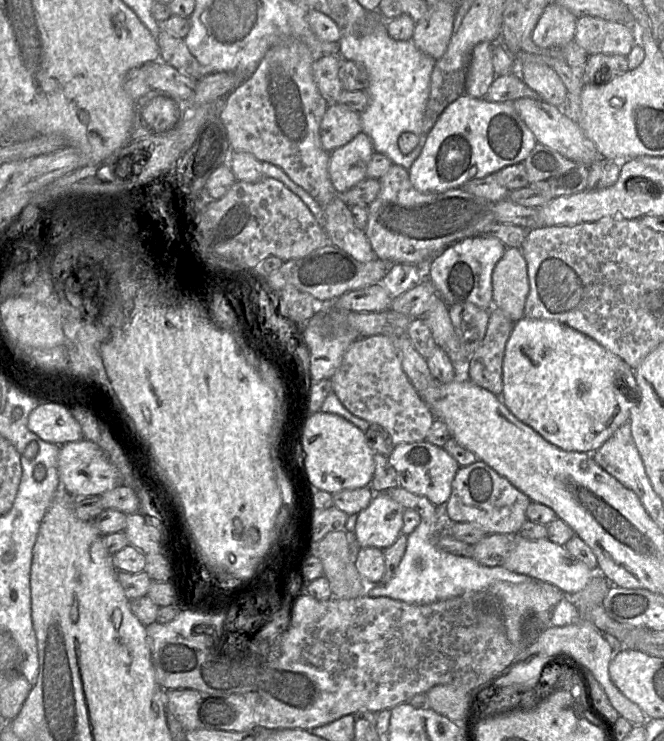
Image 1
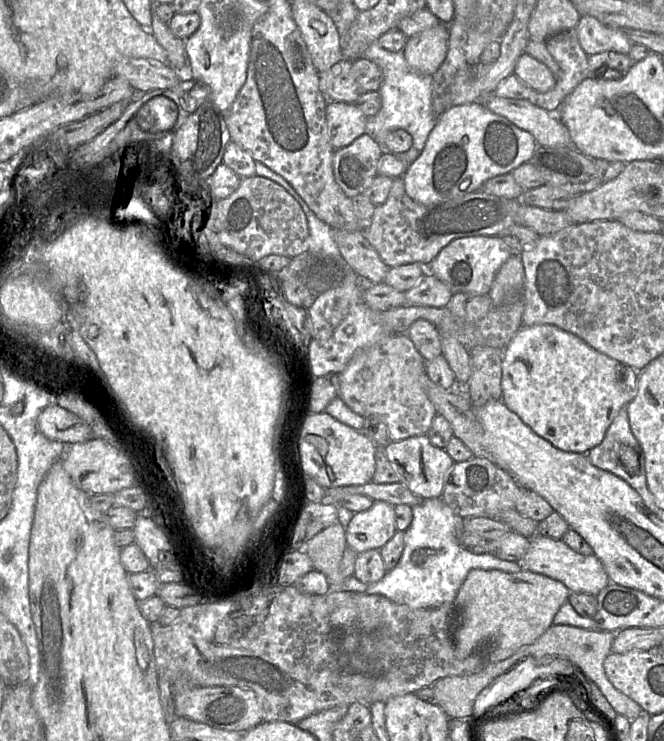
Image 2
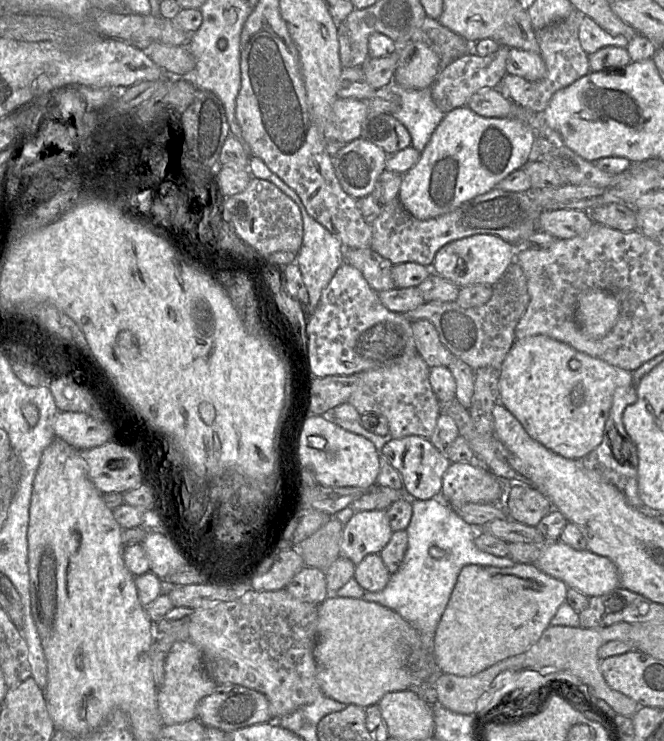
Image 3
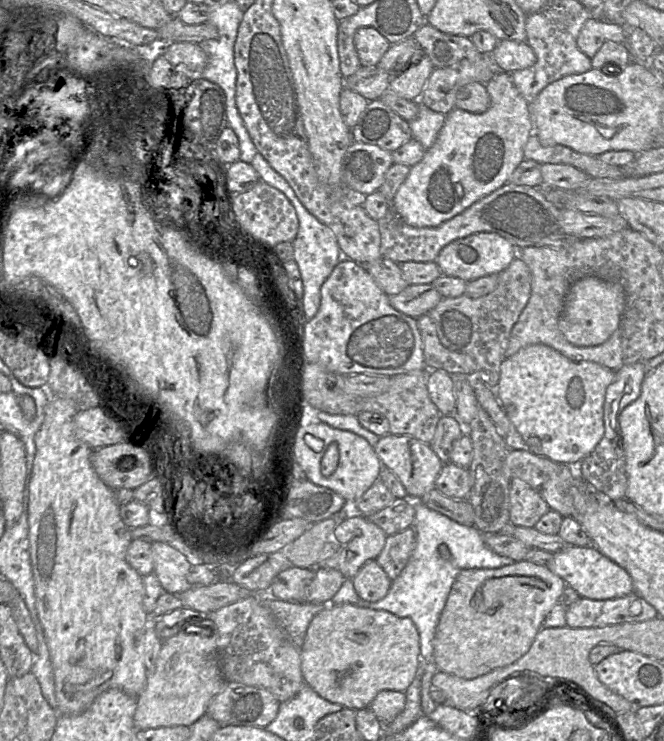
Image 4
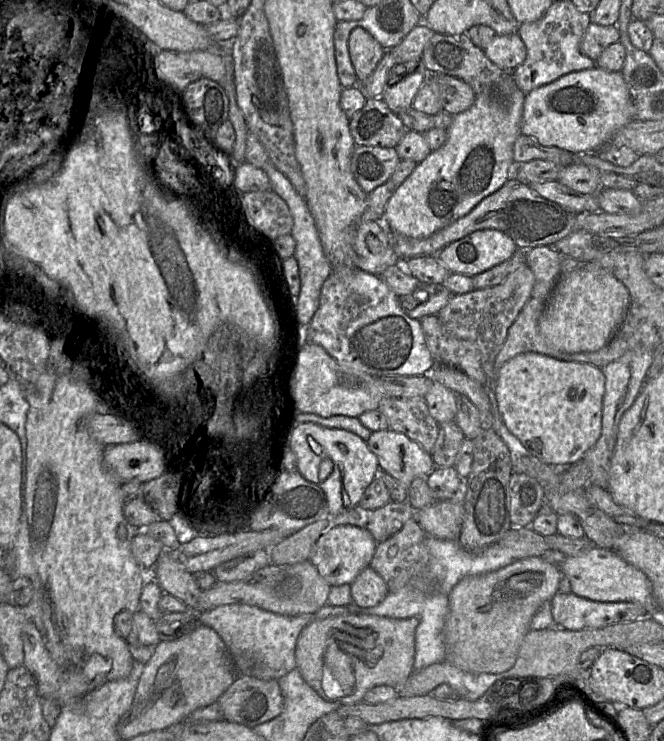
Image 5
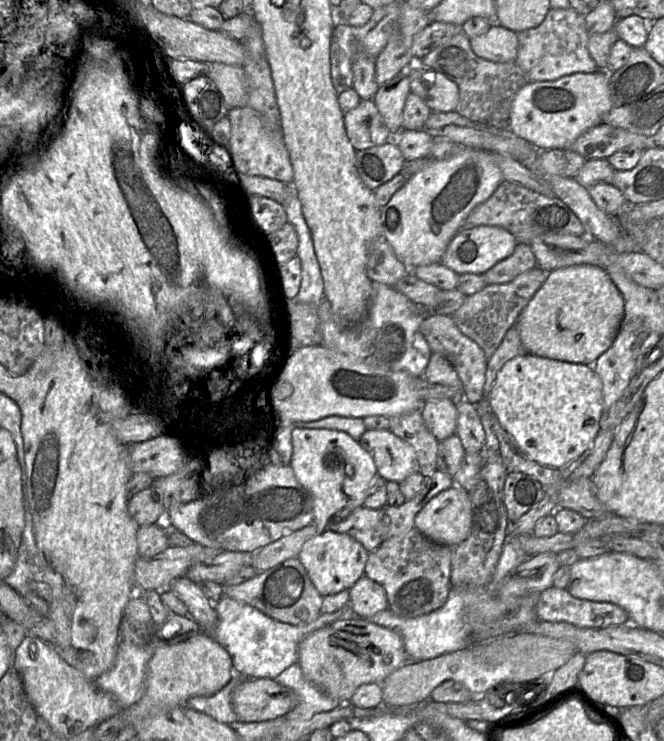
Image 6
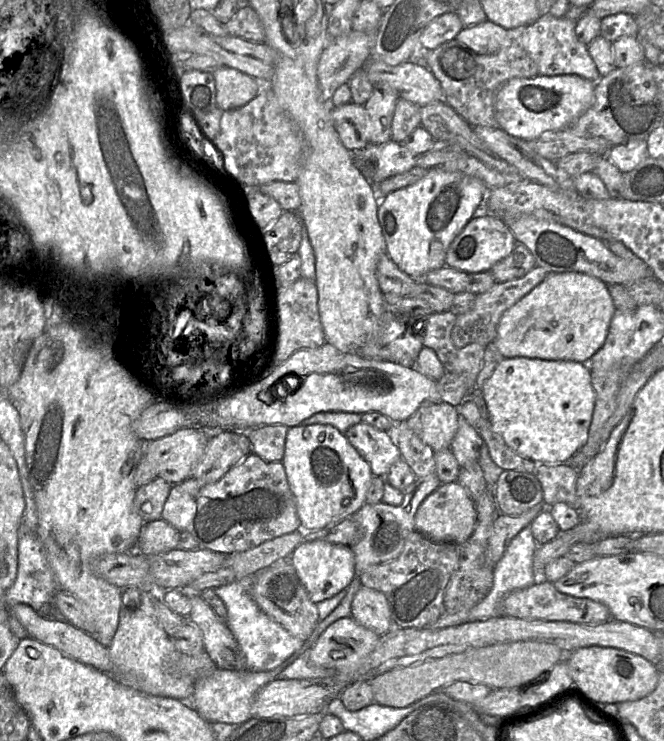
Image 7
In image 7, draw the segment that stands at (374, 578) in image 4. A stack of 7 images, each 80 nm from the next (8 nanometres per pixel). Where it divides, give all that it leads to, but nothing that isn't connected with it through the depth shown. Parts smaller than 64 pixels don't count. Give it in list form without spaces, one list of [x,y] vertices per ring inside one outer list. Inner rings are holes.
[[[361,585],[356,592],[350,616],[378,635],[384,635],[393,628],[392,614],[385,594],[366,586]]]

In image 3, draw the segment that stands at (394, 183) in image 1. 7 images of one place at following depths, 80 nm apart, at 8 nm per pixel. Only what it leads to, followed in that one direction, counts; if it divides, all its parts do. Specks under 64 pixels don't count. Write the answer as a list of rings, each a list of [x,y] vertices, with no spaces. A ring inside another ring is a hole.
[[[494,188],[476,196],[453,211],[428,220],[411,215],[397,198],[383,206],[381,213],[371,224],[371,248],[393,265],[406,262],[431,267],[435,255],[447,243],[477,234],[496,235],[517,245],[540,230],[541,208],[527,192],[510,192]]]

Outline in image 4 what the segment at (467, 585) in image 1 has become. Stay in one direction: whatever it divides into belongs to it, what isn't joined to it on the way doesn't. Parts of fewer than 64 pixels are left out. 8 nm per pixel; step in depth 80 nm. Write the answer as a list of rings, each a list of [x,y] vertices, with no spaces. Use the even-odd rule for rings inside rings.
[[[419,500],[413,501],[415,517],[412,526],[416,532],[416,546],[400,575],[391,581],[391,587],[386,596],[376,602],[365,601],[355,591],[353,579],[345,579],[330,603],[334,605],[349,603],[374,610],[386,610],[413,621],[420,637],[421,661],[408,687],[412,687],[413,693],[418,696],[423,716],[430,714],[437,705],[430,697],[431,680],[438,670],[433,661],[434,637],[440,616],[458,574],[465,569],[500,568],[511,565],[515,561],[489,549],[483,540],[483,534],[475,526],[460,524],[431,510]]]

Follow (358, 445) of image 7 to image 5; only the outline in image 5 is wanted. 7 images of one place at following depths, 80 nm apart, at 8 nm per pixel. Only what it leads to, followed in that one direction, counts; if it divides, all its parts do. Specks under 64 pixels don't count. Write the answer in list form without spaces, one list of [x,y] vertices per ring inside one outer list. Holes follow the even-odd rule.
[[[390,428],[372,432],[366,443],[376,455],[379,468],[393,476],[406,489],[415,478],[426,478],[436,467],[431,453],[426,452],[417,442],[403,433],[395,432]]]

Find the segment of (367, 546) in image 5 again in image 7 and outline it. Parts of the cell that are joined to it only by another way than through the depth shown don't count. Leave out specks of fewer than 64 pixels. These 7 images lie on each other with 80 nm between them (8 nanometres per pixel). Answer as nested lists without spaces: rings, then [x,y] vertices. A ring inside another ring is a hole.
[[[322,539],[303,541],[292,552],[291,560],[310,599],[315,603],[347,588],[356,577],[354,554],[348,545],[333,544]]]

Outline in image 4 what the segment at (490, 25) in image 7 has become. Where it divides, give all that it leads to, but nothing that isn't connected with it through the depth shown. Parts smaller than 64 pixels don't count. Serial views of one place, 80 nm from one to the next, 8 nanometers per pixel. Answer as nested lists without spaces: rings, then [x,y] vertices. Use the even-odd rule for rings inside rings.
[[[498,41],[492,52],[499,68],[508,73],[529,68],[536,62],[534,50],[523,41]]]

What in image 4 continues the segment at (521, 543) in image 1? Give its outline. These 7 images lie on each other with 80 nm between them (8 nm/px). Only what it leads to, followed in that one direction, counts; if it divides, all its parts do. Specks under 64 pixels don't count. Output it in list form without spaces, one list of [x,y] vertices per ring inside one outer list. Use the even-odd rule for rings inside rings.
[[[593,545],[567,546],[554,553],[553,558],[546,565],[548,569],[561,577],[580,596],[592,600],[613,599],[633,593],[630,575],[618,564],[604,556]]]

